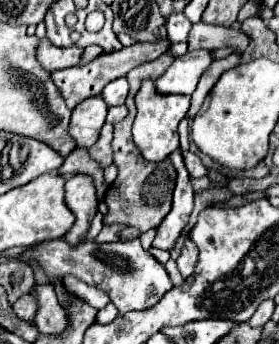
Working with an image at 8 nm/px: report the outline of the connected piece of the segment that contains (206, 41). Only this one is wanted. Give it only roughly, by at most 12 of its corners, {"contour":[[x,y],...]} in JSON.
{"contour":[[196,23],[190,49],[230,47],[242,53],[250,37],[240,29]]}

